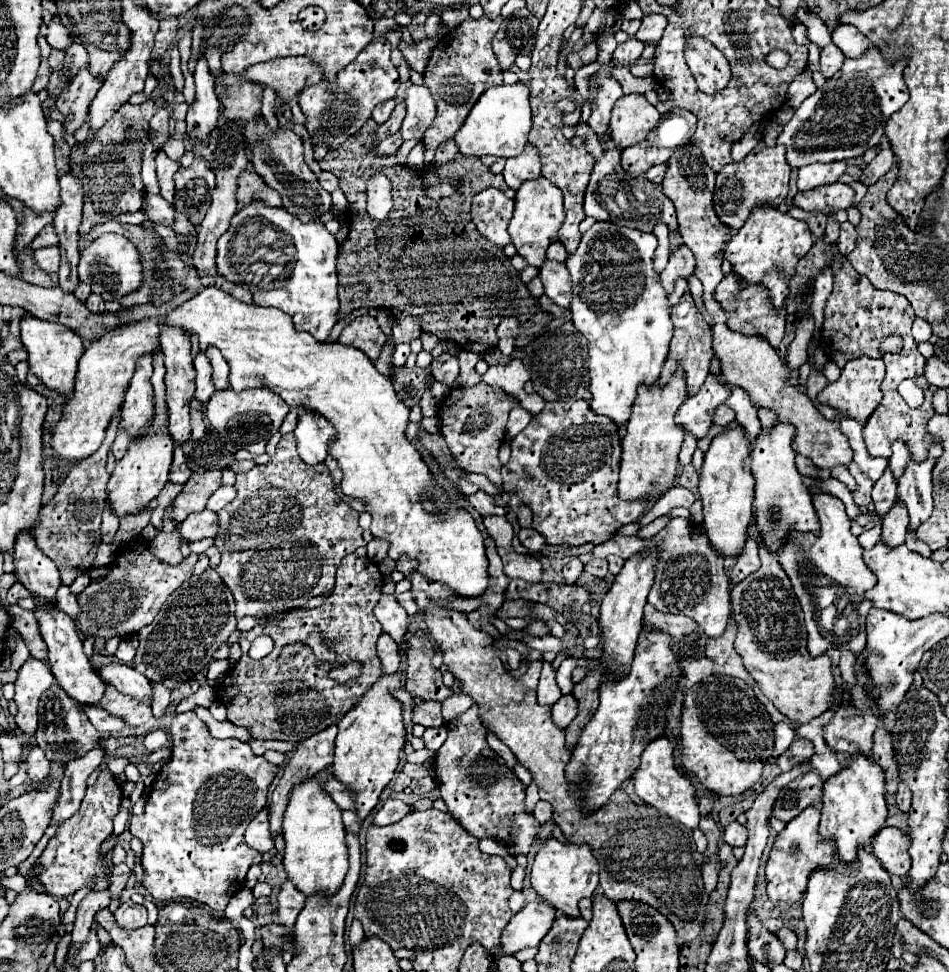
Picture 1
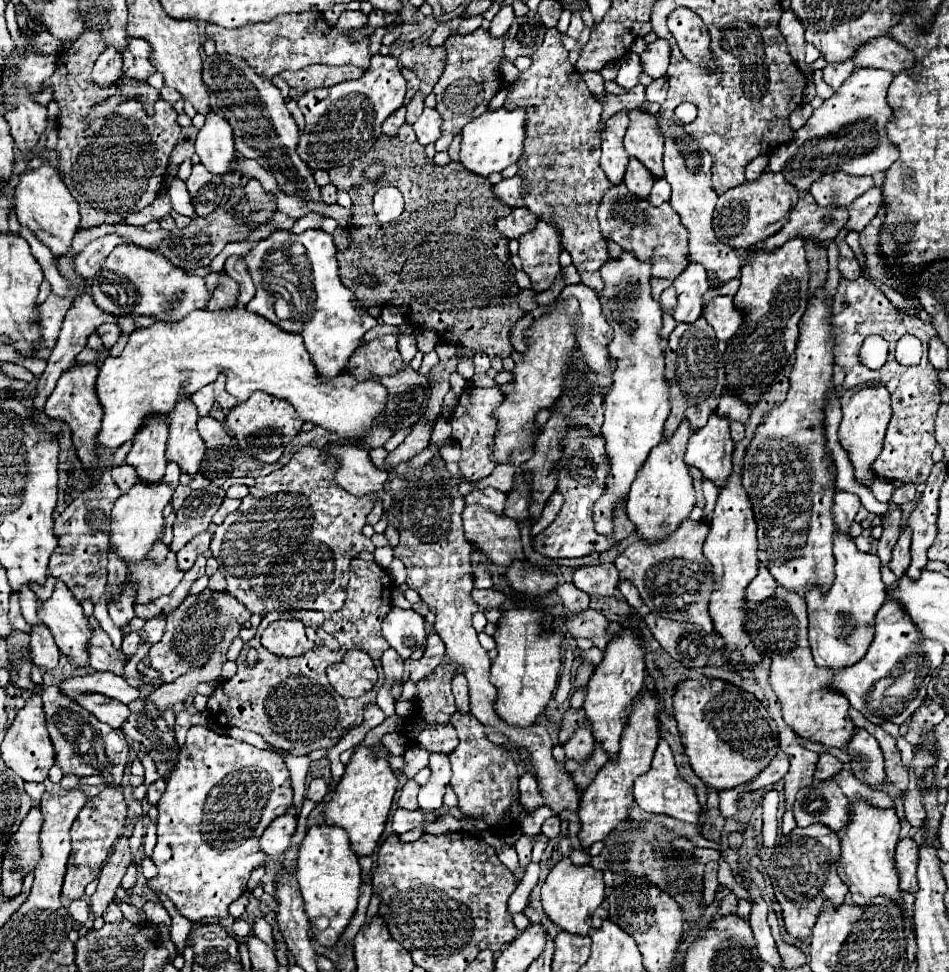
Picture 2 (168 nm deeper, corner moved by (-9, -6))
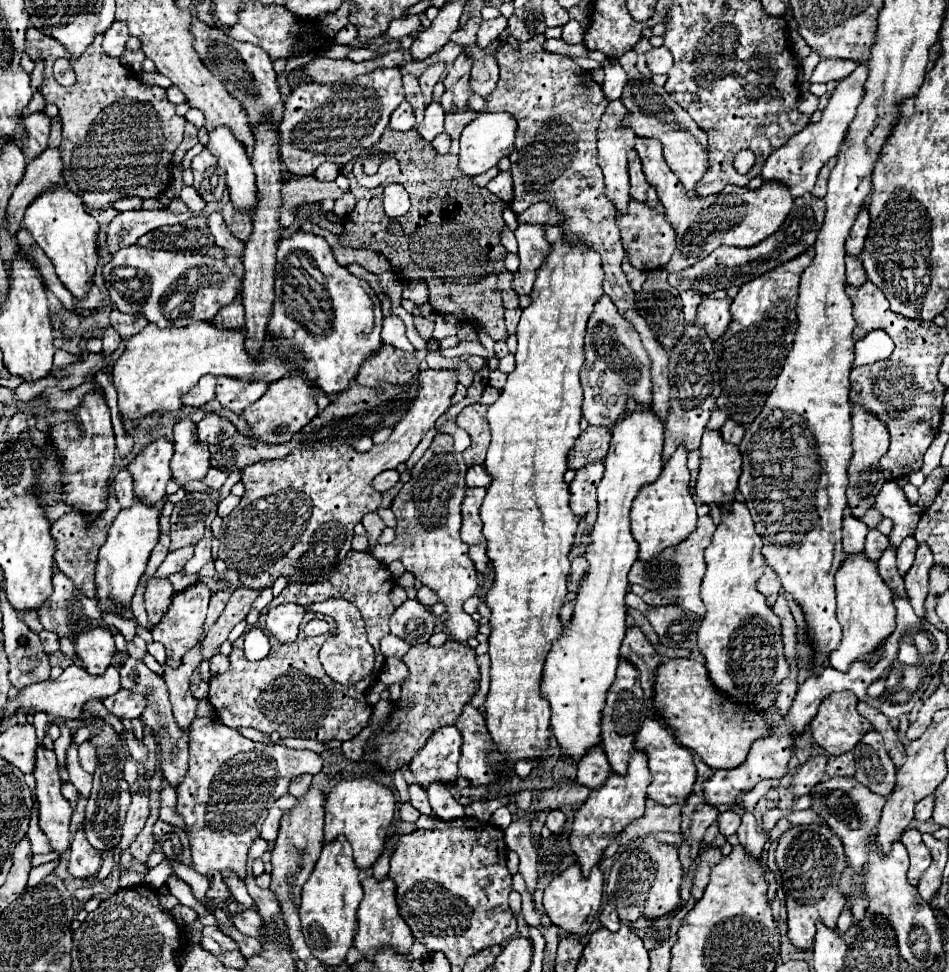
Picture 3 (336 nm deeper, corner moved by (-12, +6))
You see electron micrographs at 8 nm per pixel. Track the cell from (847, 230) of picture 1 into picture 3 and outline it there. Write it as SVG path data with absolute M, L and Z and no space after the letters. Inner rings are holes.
M846 256L846 278L848 278L848 284L856 286L856 288L868 280L866 272L864 272L864 268L860 264L860 258Z

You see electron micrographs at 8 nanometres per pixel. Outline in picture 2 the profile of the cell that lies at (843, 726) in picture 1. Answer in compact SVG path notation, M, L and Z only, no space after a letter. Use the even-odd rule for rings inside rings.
M857 728L847 744L847 754L851 756L851 772L867 782L871 788L877 788L885 780L883 772L883 752L873 734Z

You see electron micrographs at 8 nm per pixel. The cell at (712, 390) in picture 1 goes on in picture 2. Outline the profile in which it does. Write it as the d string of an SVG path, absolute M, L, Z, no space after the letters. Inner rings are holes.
M713 412L707 426L691 434L685 462L699 468L703 478L713 480L715 486L723 486L733 470L731 452L733 440L729 436L729 418L717 416L717 412Z

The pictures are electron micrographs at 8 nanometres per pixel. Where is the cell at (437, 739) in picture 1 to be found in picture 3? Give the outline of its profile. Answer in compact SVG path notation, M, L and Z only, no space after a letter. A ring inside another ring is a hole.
M432 784L428 790L428 798L430 798L430 806L436 818L440 820L456 820L464 816L464 806L460 806L454 796L450 794L450 788L446 784Z

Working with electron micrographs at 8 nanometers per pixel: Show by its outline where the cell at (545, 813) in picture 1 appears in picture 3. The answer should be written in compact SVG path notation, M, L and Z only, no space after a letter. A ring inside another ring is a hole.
M550 810L548 816L546 816L546 828L550 832L560 832L562 826L564 826L566 818L564 818L564 812L562 810Z

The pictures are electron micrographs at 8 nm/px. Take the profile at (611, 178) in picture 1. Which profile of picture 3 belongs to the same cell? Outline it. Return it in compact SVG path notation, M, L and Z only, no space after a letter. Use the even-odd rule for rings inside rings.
M630 200L628 214L618 214L616 224L622 234L624 250L628 254L628 262L638 270L656 270L668 264L670 256L676 250L676 232L664 218L664 208L658 204L656 208L648 208L646 202Z

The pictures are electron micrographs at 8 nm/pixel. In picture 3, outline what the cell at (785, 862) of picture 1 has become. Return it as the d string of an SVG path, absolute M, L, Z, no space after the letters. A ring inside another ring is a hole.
M794 826L786 830L776 848L776 864L784 878L784 894L788 906L788 938L798 950L812 950L816 922L836 928L836 920L844 908L838 882L846 866L842 840L828 826Z

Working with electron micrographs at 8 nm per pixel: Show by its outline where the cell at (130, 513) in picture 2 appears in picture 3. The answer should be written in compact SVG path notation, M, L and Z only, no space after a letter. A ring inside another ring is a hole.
M134 500L134 506L128 510L120 510L114 524L110 526L108 540L100 548L98 562L96 562L96 600L98 610L104 612L116 612L120 614L122 608L130 608L130 600L136 592L138 580L146 570L148 556L152 548L158 542L160 528L158 528L158 506L144 506L140 500ZM112 604L118 606L118 610L112 610Z

